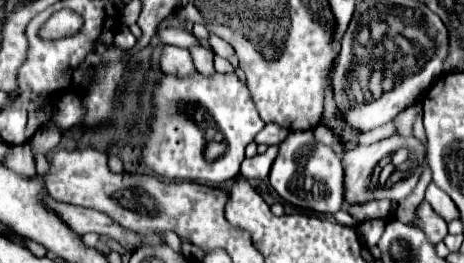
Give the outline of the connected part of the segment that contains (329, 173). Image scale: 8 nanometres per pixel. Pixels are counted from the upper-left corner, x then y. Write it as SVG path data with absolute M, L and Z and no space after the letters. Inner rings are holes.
M298 131L290 133L280 145L278 155L270 169L270 185L274 191L296 207L310 207L318 213L336 213L344 207L342 197L342 163L332 147L316 141L314 133ZM310 165L310 167L308 167ZM308 173L310 173L310 205L308 205Z

